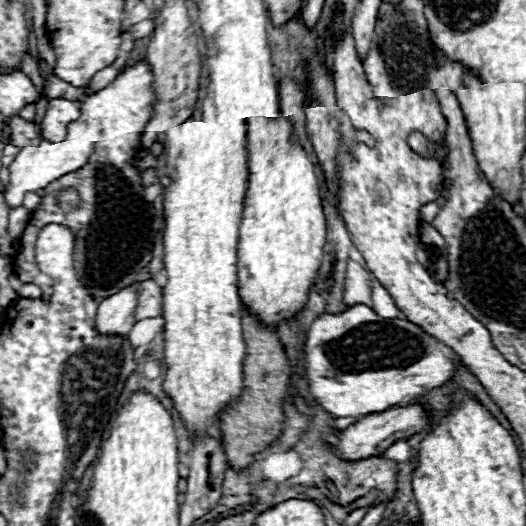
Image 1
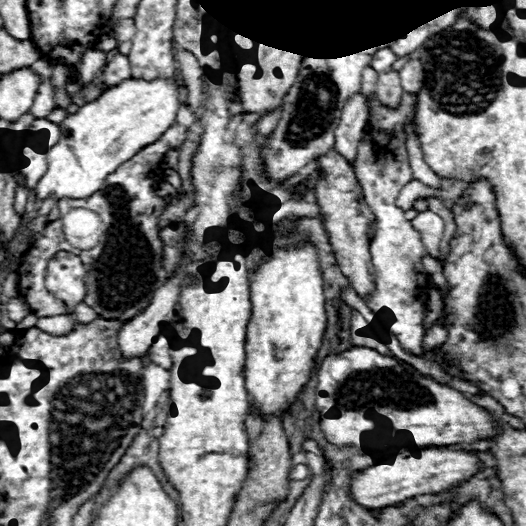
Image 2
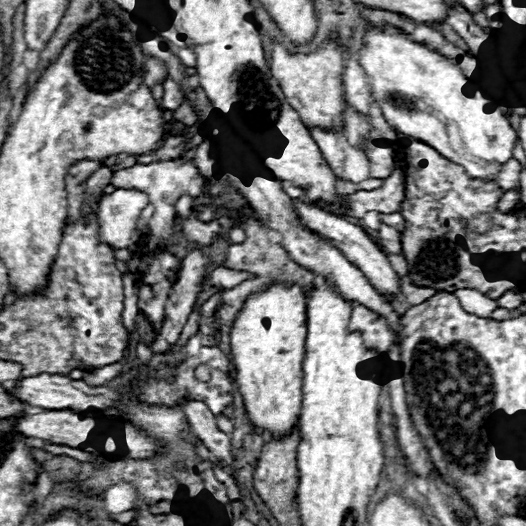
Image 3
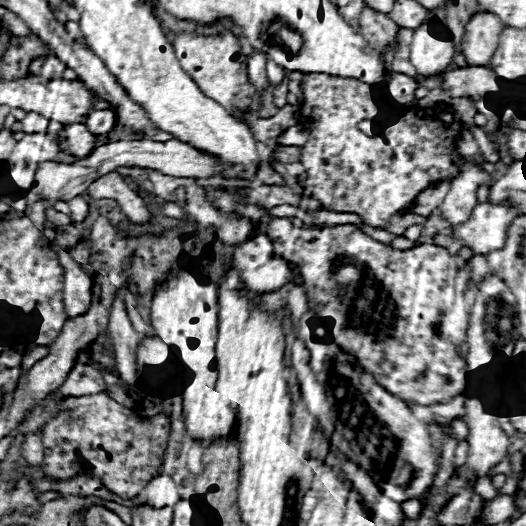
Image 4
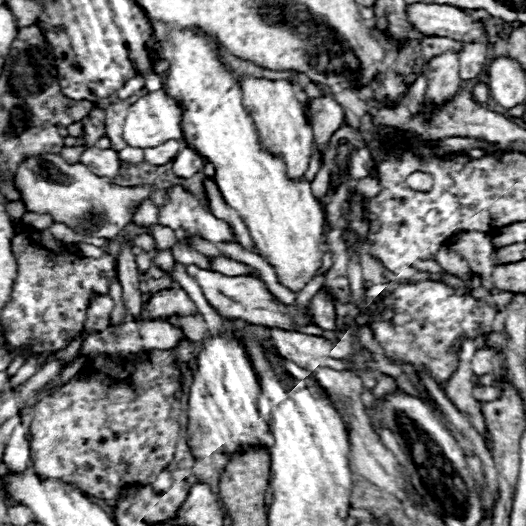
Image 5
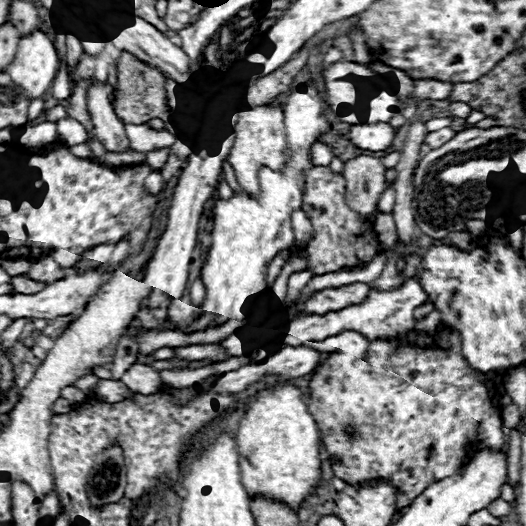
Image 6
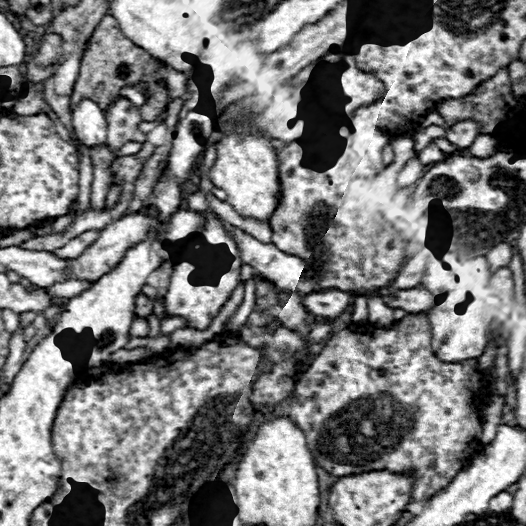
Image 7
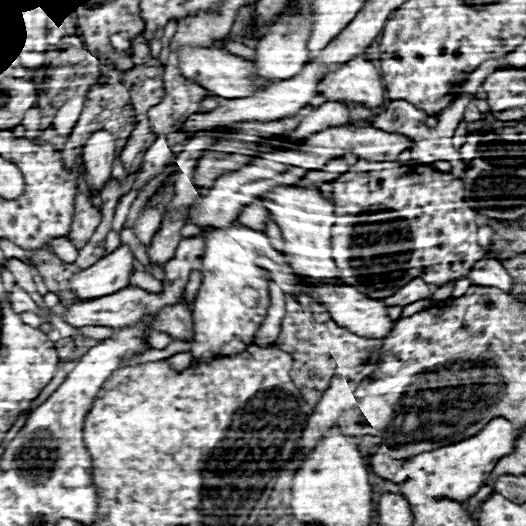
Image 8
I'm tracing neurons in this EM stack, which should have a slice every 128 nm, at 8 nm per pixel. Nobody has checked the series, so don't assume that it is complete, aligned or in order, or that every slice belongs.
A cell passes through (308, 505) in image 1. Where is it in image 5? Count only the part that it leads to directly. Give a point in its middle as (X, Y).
(203, 510)

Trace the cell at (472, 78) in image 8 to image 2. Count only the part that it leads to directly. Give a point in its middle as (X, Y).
(347, 135)

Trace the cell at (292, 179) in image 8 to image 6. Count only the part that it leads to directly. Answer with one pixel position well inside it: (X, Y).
(320, 156)

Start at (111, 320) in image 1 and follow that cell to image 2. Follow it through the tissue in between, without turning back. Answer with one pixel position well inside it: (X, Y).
(135, 337)

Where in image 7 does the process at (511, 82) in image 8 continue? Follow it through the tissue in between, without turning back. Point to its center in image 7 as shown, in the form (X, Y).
(462, 134)

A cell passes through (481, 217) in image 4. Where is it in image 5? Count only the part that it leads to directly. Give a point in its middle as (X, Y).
(522, 276)

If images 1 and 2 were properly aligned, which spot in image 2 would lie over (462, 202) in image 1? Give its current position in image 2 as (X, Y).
(484, 243)

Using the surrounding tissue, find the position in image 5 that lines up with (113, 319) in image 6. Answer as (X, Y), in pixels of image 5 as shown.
(404, 295)

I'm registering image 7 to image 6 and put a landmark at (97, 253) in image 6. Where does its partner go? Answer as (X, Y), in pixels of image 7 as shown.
(81, 221)

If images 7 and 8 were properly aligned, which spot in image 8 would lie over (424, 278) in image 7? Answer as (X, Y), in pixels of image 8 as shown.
(487, 255)

